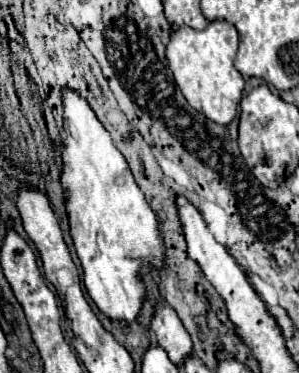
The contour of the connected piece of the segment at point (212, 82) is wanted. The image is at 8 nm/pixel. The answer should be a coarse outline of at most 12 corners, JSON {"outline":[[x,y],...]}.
{"outline":[[223,20],[167,44],[191,108],[227,126],[243,96],[239,36]]}

